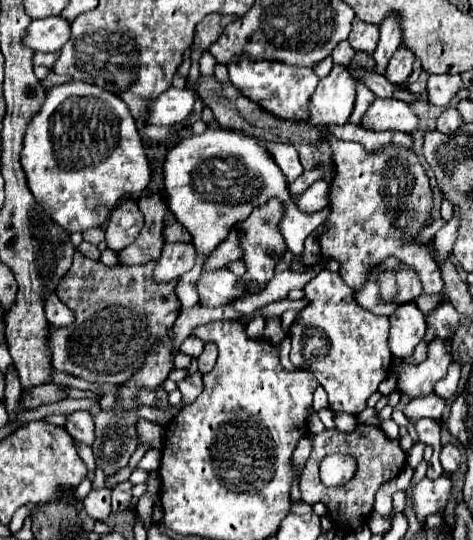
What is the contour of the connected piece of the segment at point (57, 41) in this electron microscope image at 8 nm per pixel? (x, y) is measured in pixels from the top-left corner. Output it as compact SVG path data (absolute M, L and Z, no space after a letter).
M60 16L32 20L24 32L22 44L34 52L58 52L70 38L70 22Z

